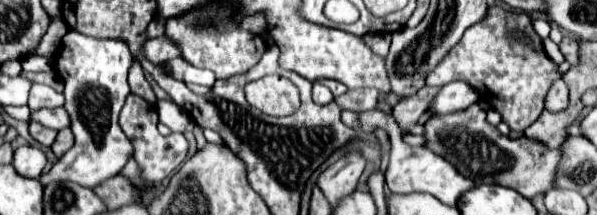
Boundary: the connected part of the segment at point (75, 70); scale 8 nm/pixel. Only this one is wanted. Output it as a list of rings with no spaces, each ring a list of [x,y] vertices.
[[[73,29],[66,33],[61,44],[63,48],[55,56],[53,68],[65,84],[65,90],[63,90],[65,110],[71,116],[71,130],[75,132],[75,146],[63,158],[59,158],[59,162],[53,164],[53,168],[47,174],[41,176],[41,184],[49,184],[53,180],[57,180],[57,182],[71,180],[71,182],[77,182],[81,186],[95,188],[101,182],[105,182],[107,178],[117,176],[123,170],[123,166],[129,162],[129,158],[133,158],[133,144],[123,134],[123,130],[119,130],[119,124],[117,124],[119,110],[123,108],[123,102],[129,94],[127,72],[129,72],[129,66],[131,66],[129,56],[133,56],[133,54],[129,52],[129,44],[123,42],[123,40],[99,40],[99,38],[85,36],[85,34]]]

